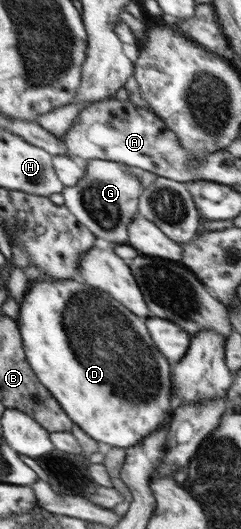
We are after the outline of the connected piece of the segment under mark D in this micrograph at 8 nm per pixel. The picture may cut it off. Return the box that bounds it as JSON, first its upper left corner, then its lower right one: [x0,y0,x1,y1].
[19,277,175,448]

